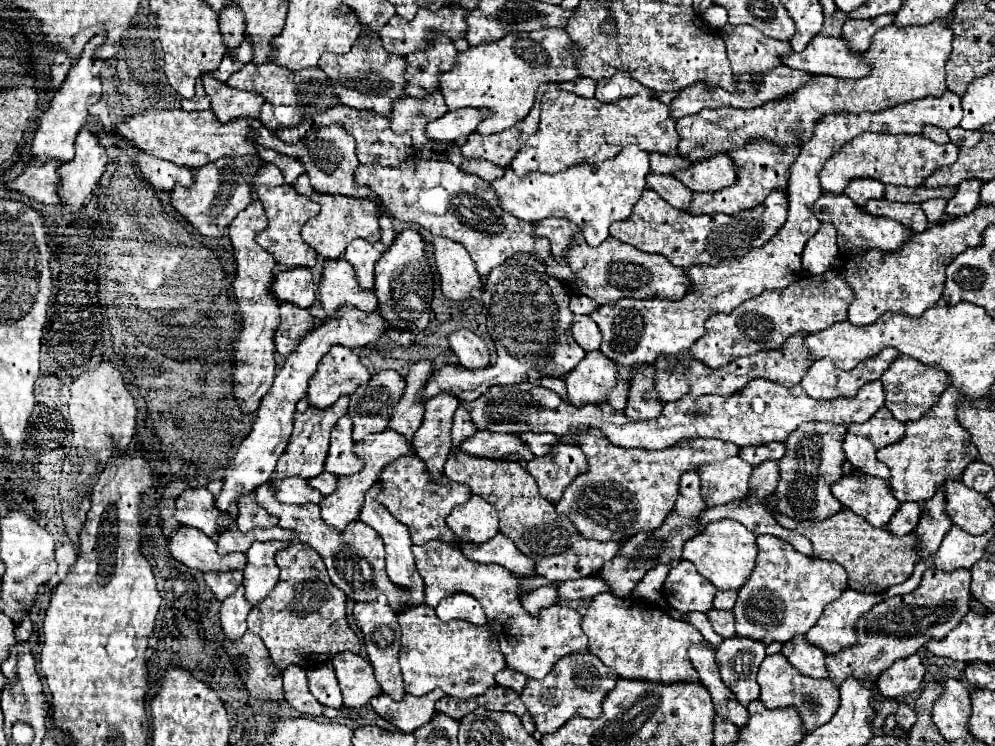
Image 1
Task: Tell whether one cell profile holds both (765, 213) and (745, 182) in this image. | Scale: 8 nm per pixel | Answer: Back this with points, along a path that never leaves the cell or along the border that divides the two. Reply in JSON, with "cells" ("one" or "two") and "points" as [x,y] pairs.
{"cells":"two","points":[[688,211],[696,216],[719,213],[734,215],[742,210],[749,210],[754,206],[763,204],[772,190],[782,189],[786,191]]}

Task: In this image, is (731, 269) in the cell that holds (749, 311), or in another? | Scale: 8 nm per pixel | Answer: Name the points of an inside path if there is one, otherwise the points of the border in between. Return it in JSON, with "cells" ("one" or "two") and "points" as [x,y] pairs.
{"cells":"two","points":[[709,318],[714,314],[730,313],[740,304],[756,298],[756,296],[763,294],[766,290],[783,289]]}

